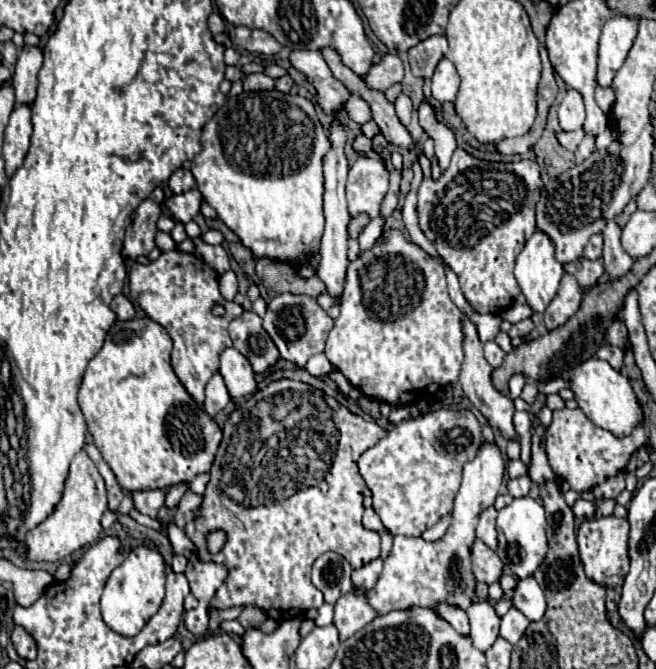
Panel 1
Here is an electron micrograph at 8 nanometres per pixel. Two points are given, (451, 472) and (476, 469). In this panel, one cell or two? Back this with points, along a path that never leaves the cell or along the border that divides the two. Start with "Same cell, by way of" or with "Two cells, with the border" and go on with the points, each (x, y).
Two cells, with the border (452, 512), (454, 501), (463, 479), (464, 465), (476, 456), (483, 440)

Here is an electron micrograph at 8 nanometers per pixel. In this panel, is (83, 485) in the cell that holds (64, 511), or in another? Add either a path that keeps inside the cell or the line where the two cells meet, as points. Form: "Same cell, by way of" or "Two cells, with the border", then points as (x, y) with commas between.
Same cell, by way of (73, 496)

